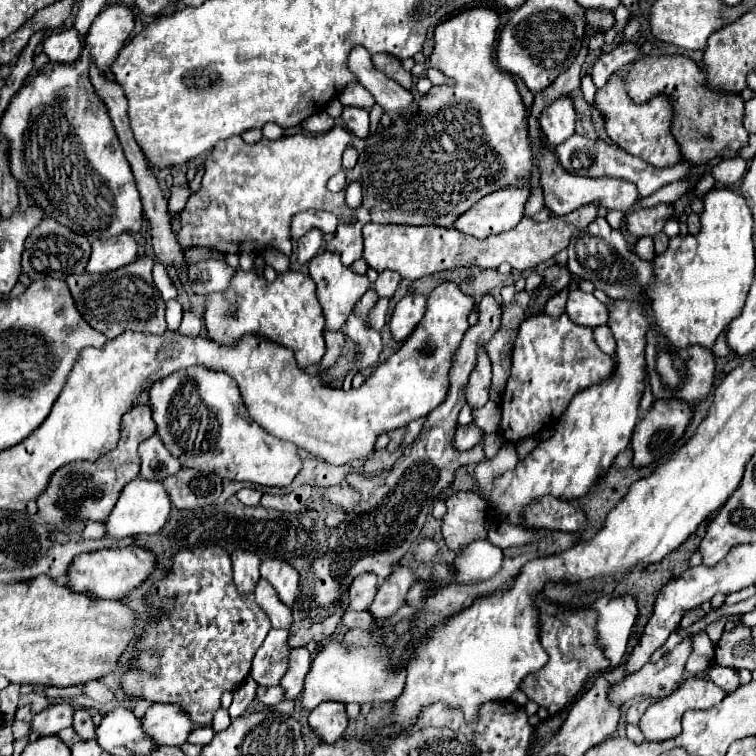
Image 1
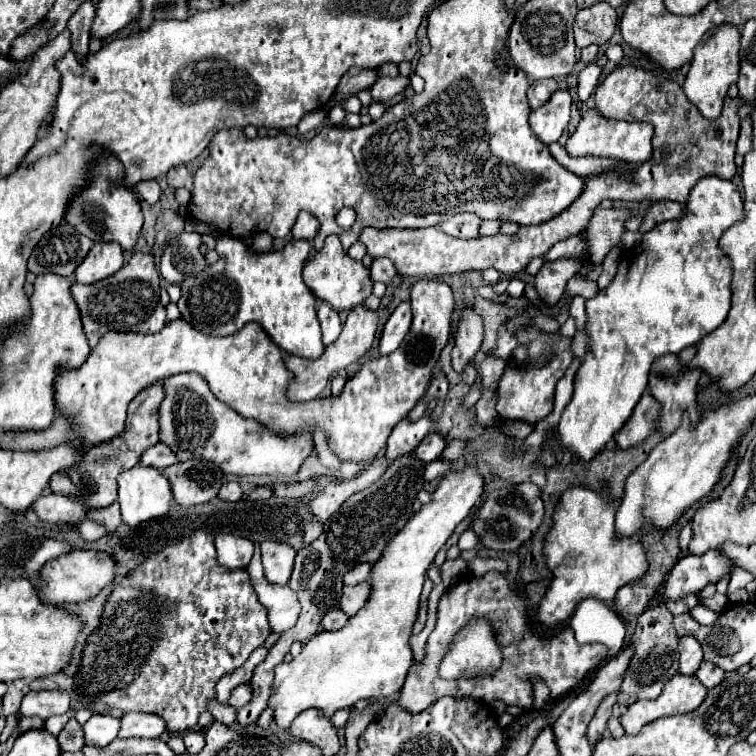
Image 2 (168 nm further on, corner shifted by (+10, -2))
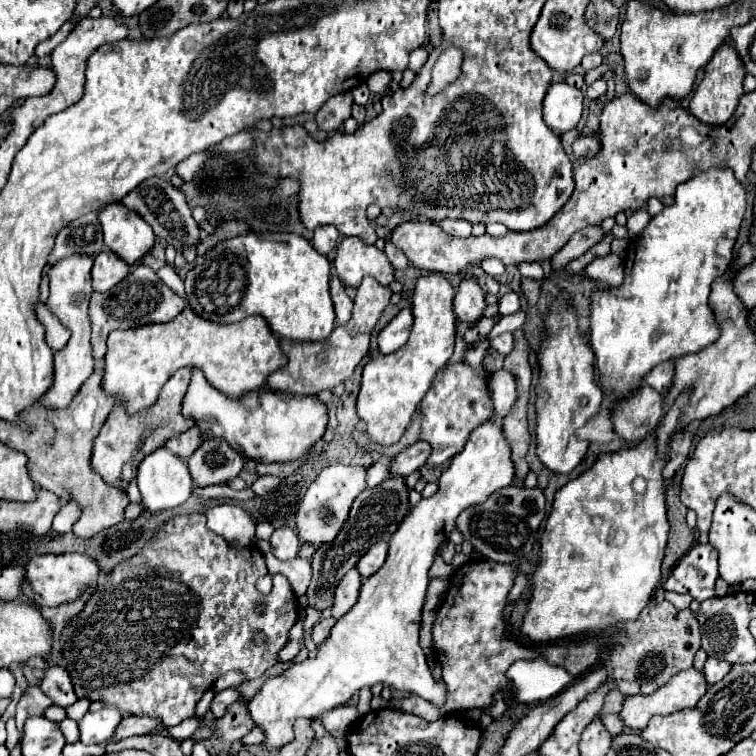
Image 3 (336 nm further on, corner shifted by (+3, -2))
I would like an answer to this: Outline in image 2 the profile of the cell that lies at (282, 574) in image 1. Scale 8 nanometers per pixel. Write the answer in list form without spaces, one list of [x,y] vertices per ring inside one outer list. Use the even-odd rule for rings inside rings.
[[[265,540],[261,544],[261,556],[263,556],[263,568],[265,576],[273,584],[287,584],[293,570],[295,550],[289,542],[281,540]]]

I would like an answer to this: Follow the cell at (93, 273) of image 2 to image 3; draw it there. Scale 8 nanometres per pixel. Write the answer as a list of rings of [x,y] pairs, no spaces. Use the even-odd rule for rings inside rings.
[[[102,250],[94,258],[92,286],[94,286],[94,290],[106,292],[114,284],[118,284],[128,272],[130,272],[130,266],[120,256],[116,256],[112,250]]]

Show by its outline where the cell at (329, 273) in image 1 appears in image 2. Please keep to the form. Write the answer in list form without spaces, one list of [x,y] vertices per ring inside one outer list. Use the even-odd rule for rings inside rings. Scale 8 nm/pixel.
[[[331,234],[325,240],[325,246],[317,252],[317,256],[307,262],[307,266],[303,268],[303,278],[305,284],[313,290],[313,294],[319,300],[327,300],[337,312],[361,304],[373,292],[373,280],[369,276],[369,268],[365,268],[361,260],[351,260],[335,234]]]

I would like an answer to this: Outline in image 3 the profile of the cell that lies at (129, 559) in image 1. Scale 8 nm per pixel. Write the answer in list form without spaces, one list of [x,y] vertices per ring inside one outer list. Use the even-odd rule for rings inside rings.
[[[44,554],[34,556],[26,566],[26,580],[22,592],[38,606],[60,606],[74,602],[86,590],[96,588],[100,576],[100,566],[86,554]],[[30,584],[30,588],[28,588]]]

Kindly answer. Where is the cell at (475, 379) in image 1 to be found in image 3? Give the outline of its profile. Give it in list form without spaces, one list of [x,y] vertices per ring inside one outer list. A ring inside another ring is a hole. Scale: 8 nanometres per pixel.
[[[464,278],[454,296],[454,312],[456,312],[458,320],[474,326],[476,322],[482,320],[484,308],[486,308],[486,300],[484,300],[482,288],[478,286],[478,280]]]

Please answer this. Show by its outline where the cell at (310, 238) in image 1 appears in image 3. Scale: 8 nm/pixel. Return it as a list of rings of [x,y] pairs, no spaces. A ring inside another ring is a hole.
[[[248,232],[242,236],[218,242],[202,264],[196,264],[186,274],[186,298],[190,308],[204,320],[214,324],[236,324],[248,316],[266,318],[268,326],[276,336],[294,342],[324,342],[330,338],[334,324],[334,308],[330,300],[330,262],[314,246],[296,234],[282,232]]]

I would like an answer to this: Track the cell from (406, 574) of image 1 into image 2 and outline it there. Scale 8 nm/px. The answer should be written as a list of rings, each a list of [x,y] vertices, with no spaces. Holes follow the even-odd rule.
[[[353,584],[353,586],[343,586],[343,594],[341,594],[341,602],[339,602],[339,610],[343,610],[345,614],[353,616],[357,610],[361,610],[365,606],[369,598],[369,584]]]

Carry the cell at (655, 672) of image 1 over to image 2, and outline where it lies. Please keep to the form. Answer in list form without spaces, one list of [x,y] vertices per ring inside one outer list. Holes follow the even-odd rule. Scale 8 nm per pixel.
[[[609,694],[609,696],[599,704],[595,716],[591,718],[589,728],[587,728],[587,738],[589,738],[589,744],[591,744],[591,746],[597,744],[597,740],[603,738],[603,734],[605,734],[605,724],[607,724],[607,720],[609,720],[609,716],[611,716],[611,708],[613,708],[613,704],[617,702],[615,698],[617,698],[617,694]]]

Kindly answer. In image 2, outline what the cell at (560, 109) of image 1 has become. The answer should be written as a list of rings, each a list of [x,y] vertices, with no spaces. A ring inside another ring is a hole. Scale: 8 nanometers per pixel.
[[[555,90],[553,96],[531,112],[529,124],[537,138],[545,144],[553,144],[561,138],[571,114],[571,94],[567,90]]]

